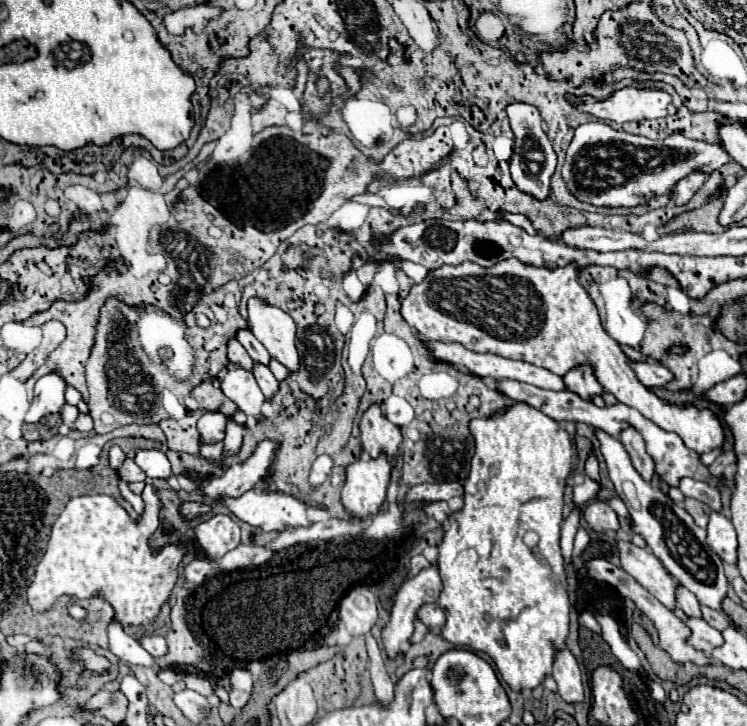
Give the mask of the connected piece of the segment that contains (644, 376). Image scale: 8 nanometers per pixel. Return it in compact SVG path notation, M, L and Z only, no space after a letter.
M630 360L630 368L634 368L634 374L644 386L664 386L674 378L670 370L652 360L642 360L642 364L634 364L634 360Z

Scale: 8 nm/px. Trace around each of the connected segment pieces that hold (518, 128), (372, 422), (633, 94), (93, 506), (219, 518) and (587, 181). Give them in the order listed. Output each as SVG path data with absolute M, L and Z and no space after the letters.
M512 102L506 106L506 114L510 118L510 128L514 132L514 154L510 158L510 172L512 180L522 192L532 194L534 198L544 200L550 192L550 176L554 174L556 168L556 152L542 130L542 116L540 110L532 104L526 102Z
M372 404L360 420L360 442L362 448L376 458L378 454L386 454L388 460L394 460L398 446L402 442L400 428L392 424L380 410L380 404Z
M626 86L626 88L620 88L620 90L614 90L610 96L606 96L604 100L598 100L590 94L584 94L584 96L574 96L574 94L566 94L566 100L578 108L580 112L586 112L586 114L592 114L600 120L614 120L614 122L634 122L634 120L654 120L654 118L662 118L662 116L670 116L676 112L676 106L672 104L672 96L662 90L662 88L656 88L656 86L644 86L644 88L638 88L638 86Z
M150 484L144 486L142 500L146 510L140 516L140 522L132 522L114 498L72 498L52 524L48 548L36 566L32 584L28 586L30 606L36 612L44 612L62 594L90 598L100 592L114 608L114 618L124 626L152 624L176 584L184 548L166 546L162 550L154 550L148 546L148 538L158 528L160 510L160 500Z
M212 514L194 526L194 534L208 558L222 558L240 544L240 526L226 514Z
M604 122L580 124L566 152L562 178L570 192L594 206L638 206L650 198L666 194L676 182L692 170L714 172L730 160L722 144L688 140L682 134L672 134L664 140L650 140L628 132L618 132Z

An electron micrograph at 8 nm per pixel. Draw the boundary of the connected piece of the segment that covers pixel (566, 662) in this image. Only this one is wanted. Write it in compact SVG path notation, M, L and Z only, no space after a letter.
M562 648L562 652L558 652L558 656L554 658L552 676L558 682L558 692L566 702L582 702L584 690L580 668L574 654L568 648Z

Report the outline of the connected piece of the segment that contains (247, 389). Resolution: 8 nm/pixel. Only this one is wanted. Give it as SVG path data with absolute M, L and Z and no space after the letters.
M230 364L226 368L226 372L220 376L220 388L248 416L252 416L256 420L262 418L260 406L264 404L266 398L262 396L262 390L258 388L254 374L250 370L238 368L236 364Z

